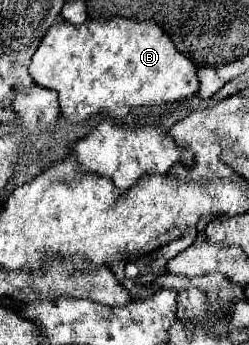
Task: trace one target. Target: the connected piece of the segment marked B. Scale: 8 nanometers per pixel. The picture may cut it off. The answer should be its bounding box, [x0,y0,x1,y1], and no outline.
[30,18,198,122]

